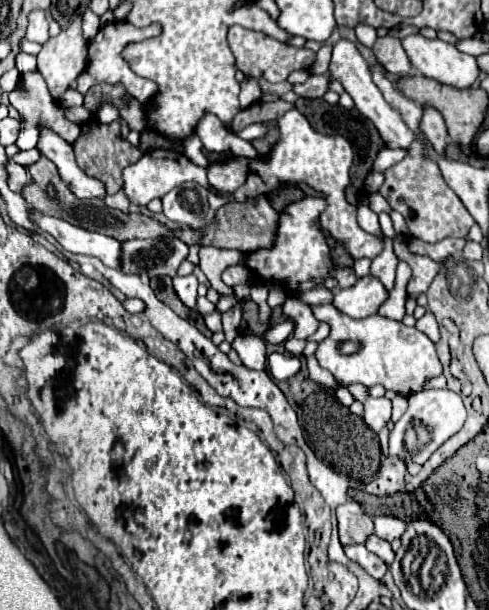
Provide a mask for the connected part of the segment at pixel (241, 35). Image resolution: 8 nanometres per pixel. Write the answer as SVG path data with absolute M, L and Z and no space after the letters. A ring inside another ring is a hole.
M231 26L229 34L229 48L237 58L237 68L245 74L245 76L253 76L253 78L265 78L269 82L281 82L289 76L289 72L293 70L309 70L315 62L315 52L309 48L295 48L295 46L287 46L263 32L255 32L255 30L247 30L241 26Z

